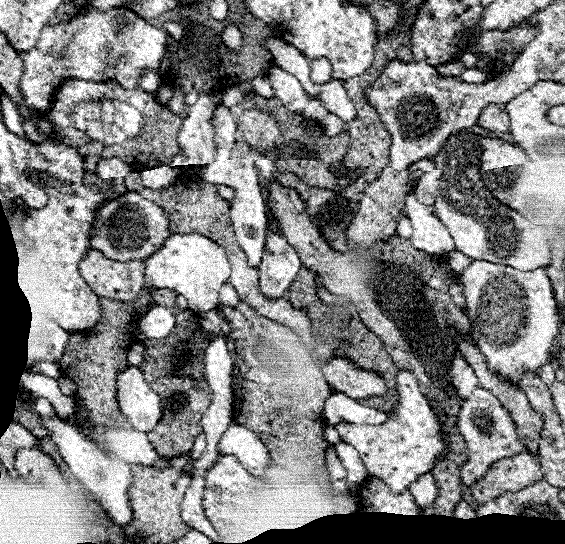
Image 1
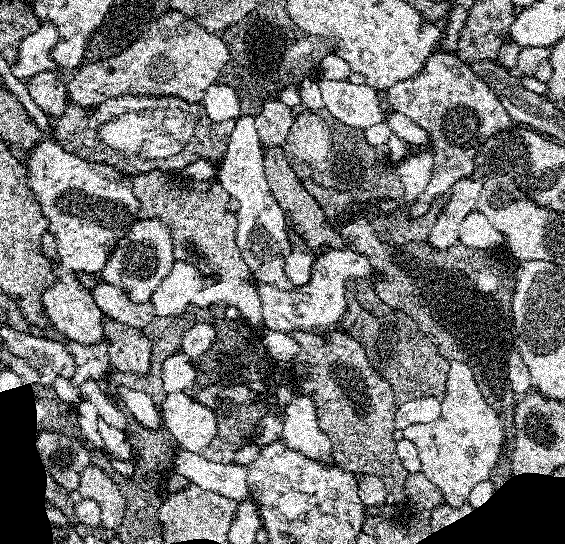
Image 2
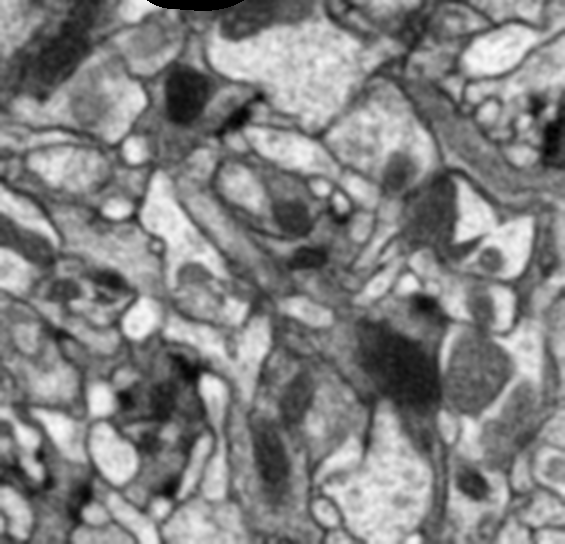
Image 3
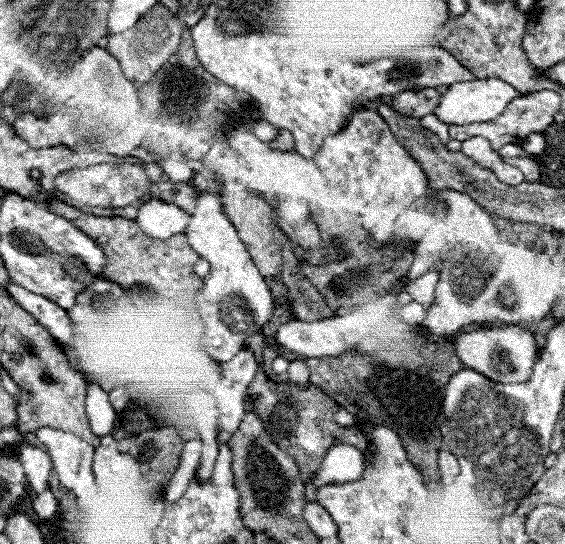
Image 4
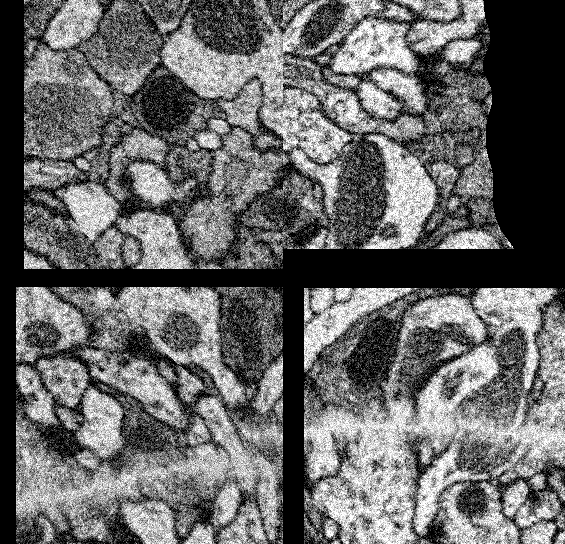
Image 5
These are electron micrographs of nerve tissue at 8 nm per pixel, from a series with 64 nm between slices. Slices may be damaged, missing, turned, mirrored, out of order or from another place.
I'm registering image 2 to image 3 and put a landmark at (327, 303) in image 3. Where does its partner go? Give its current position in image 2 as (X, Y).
(391, 257)

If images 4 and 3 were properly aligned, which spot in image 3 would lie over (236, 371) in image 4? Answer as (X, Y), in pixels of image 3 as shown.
(248, 346)

